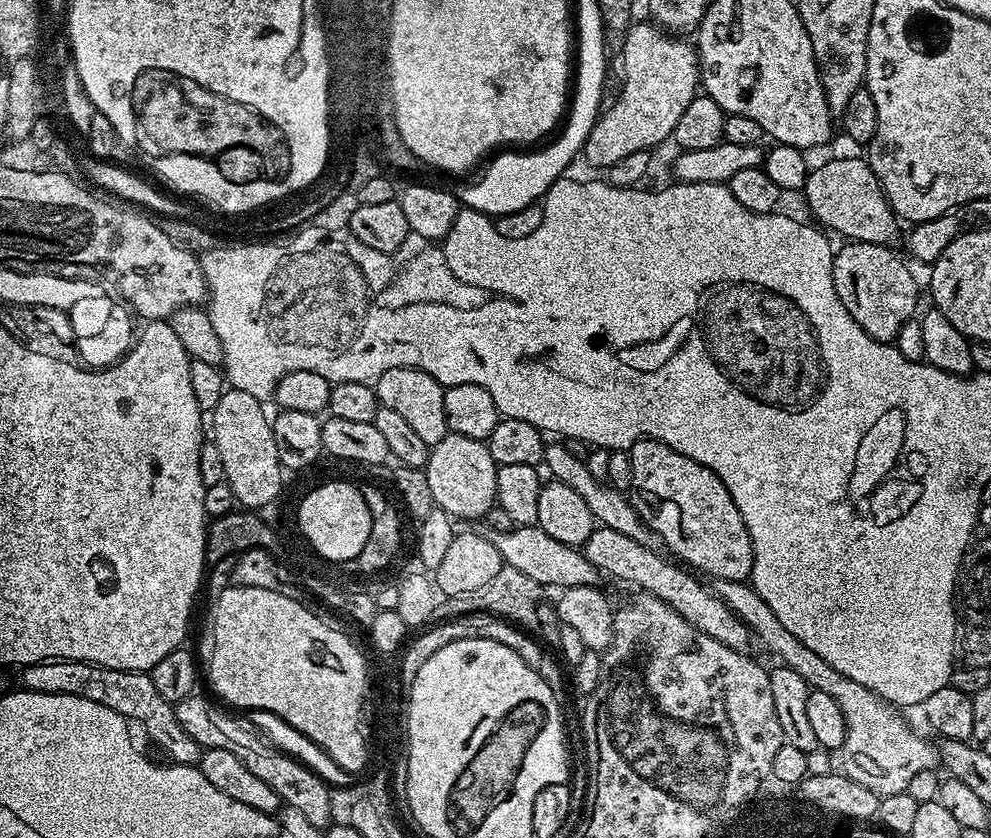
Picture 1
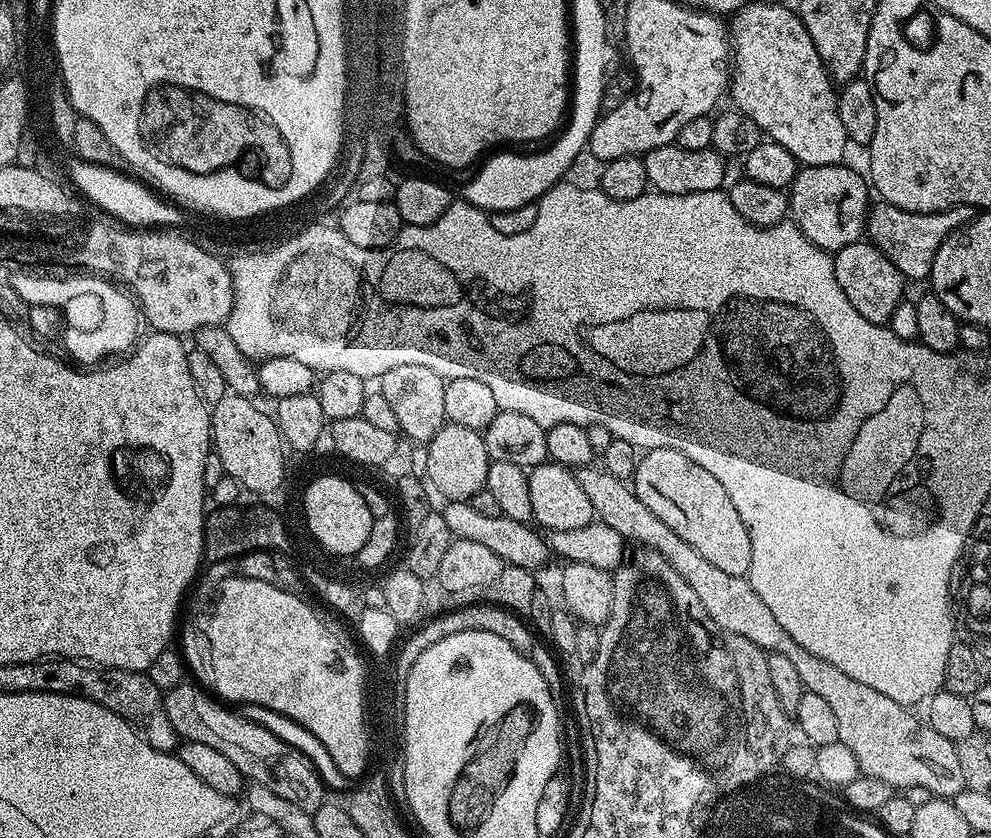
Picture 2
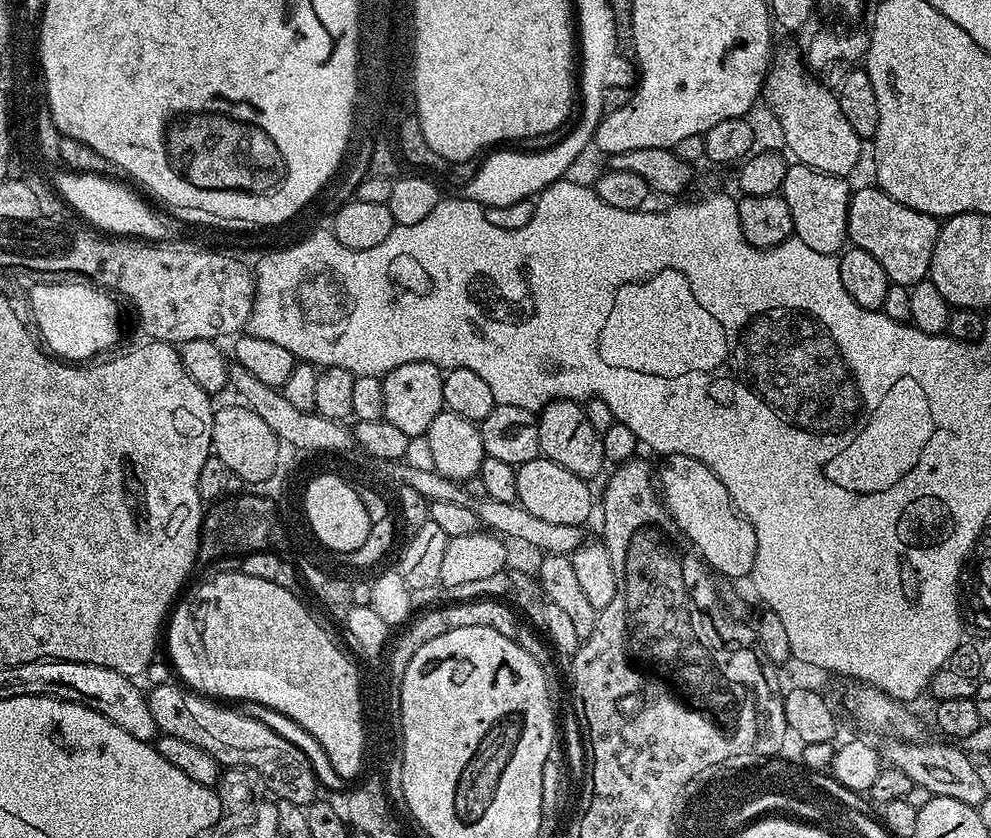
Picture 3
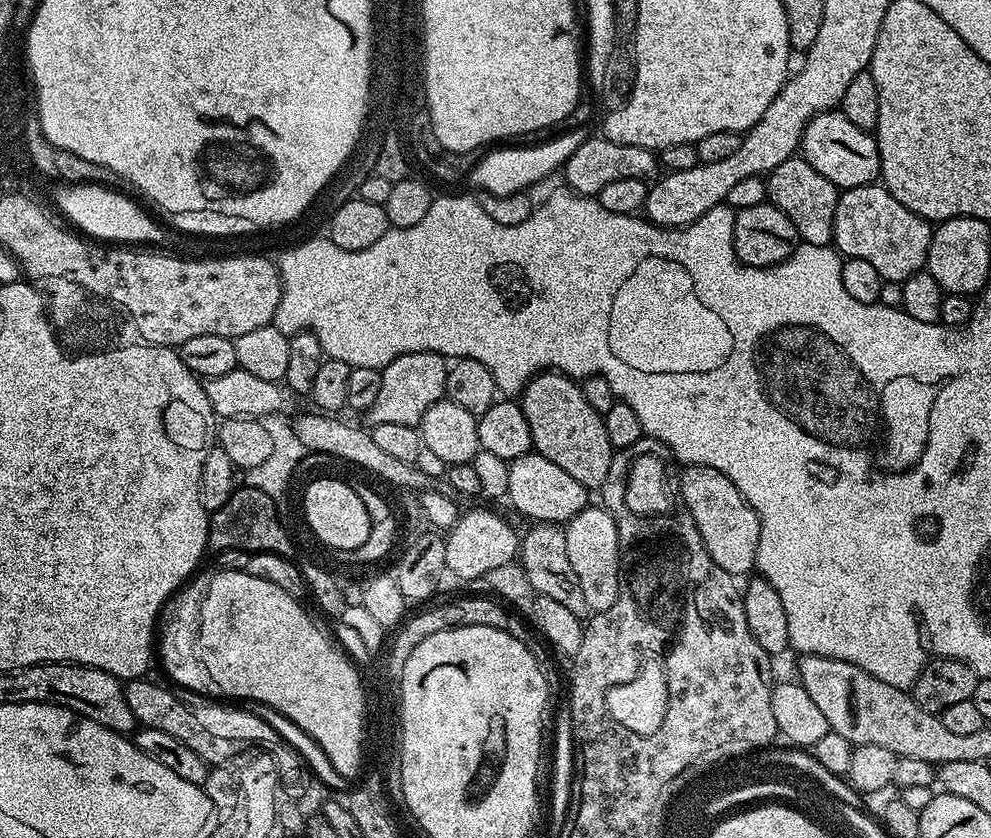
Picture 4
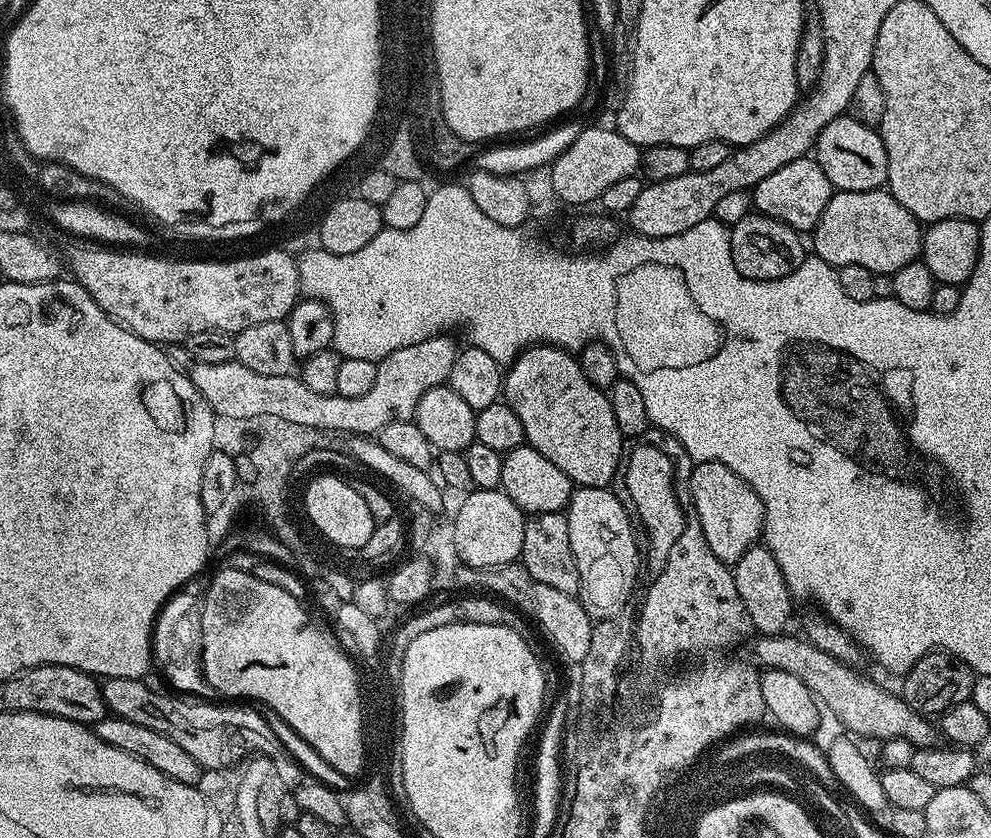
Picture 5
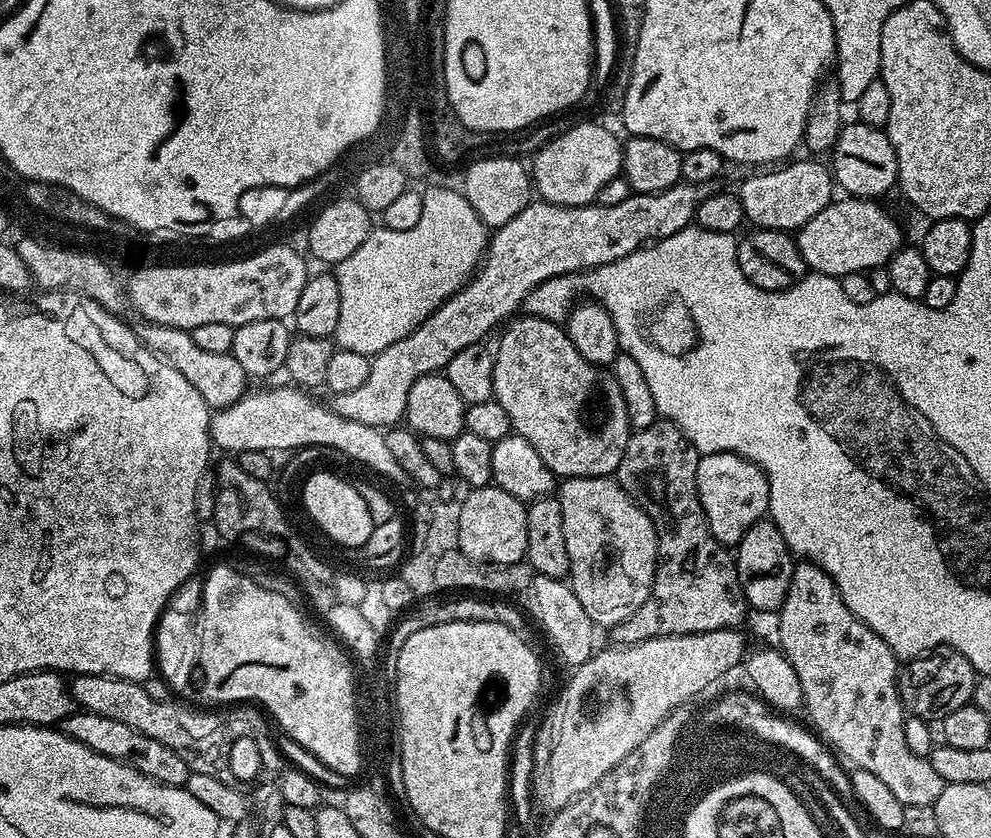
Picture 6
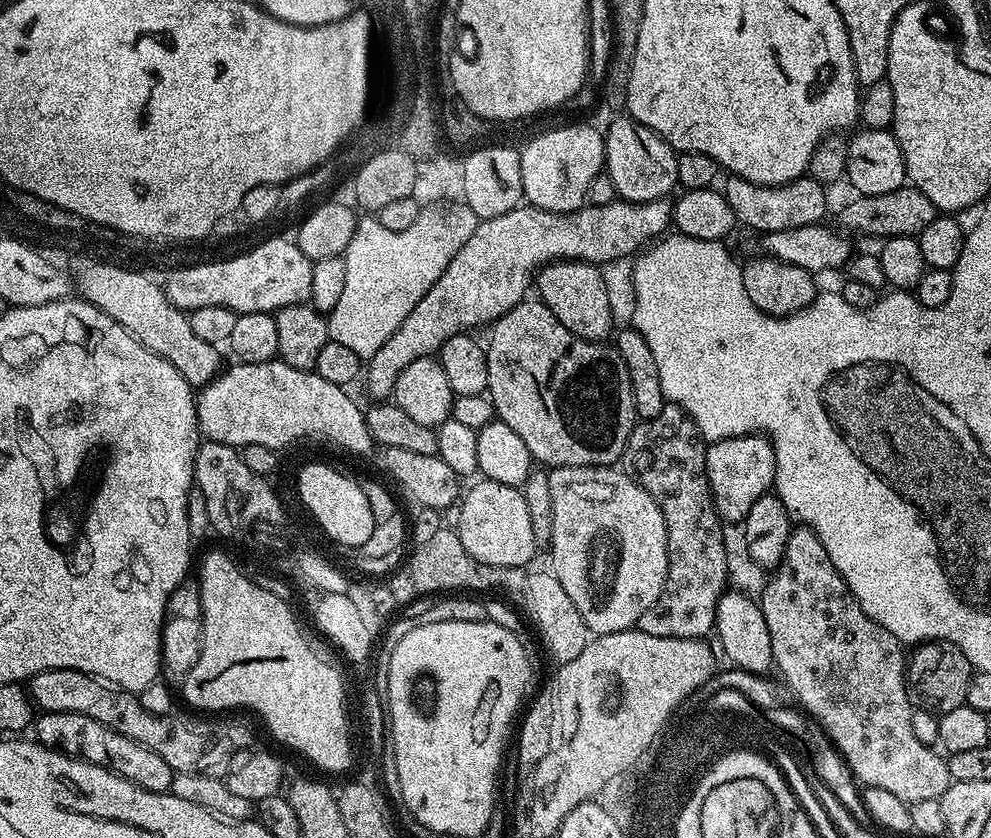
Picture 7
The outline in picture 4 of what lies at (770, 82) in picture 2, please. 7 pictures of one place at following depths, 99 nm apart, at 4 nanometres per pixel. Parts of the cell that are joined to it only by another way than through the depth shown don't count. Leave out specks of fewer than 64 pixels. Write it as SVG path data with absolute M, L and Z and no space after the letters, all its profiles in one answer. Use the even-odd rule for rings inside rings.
M839 110L820 112L810 121L804 131L804 137L800 139L799 151L804 160L810 162L810 166L814 166L814 170L818 174L822 174L822 178L834 182L837 189L840 190L877 183L880 175L880 155L875 135L854 126L854 122L850 122L850 118L846 118L844 113Z

